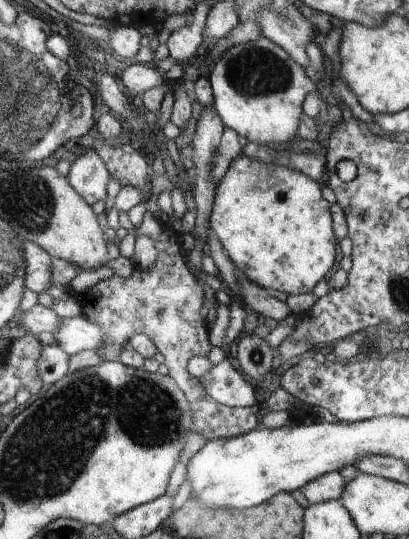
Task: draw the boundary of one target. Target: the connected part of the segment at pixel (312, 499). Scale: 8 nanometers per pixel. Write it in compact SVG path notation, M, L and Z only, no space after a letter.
M331 472L303 485L301 492L309 503L323 503L323 501L339 500L345 493L345 487L347 479L338 472Z

